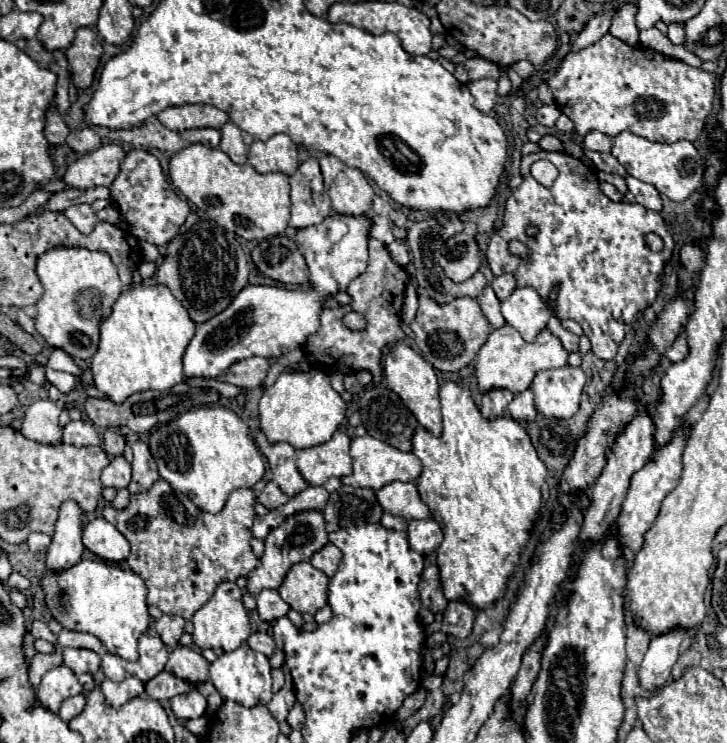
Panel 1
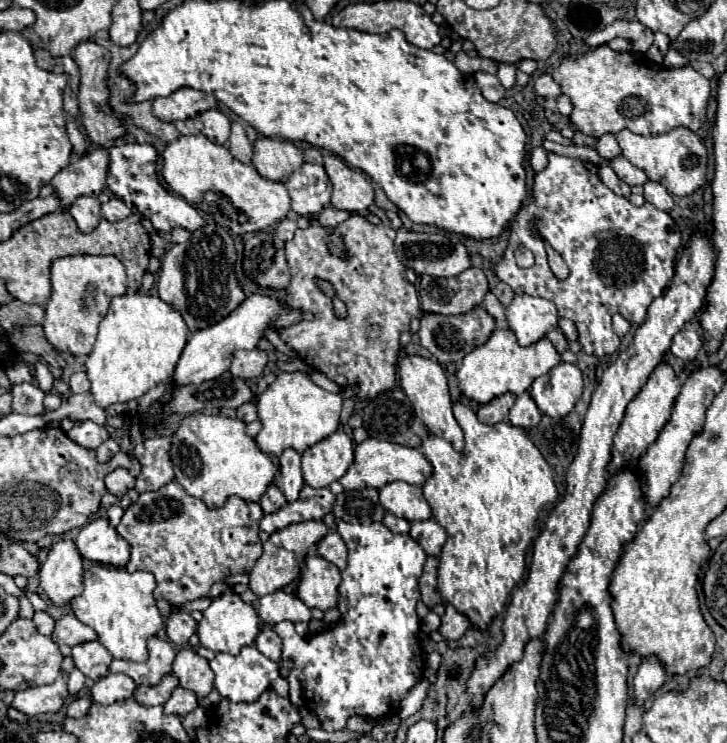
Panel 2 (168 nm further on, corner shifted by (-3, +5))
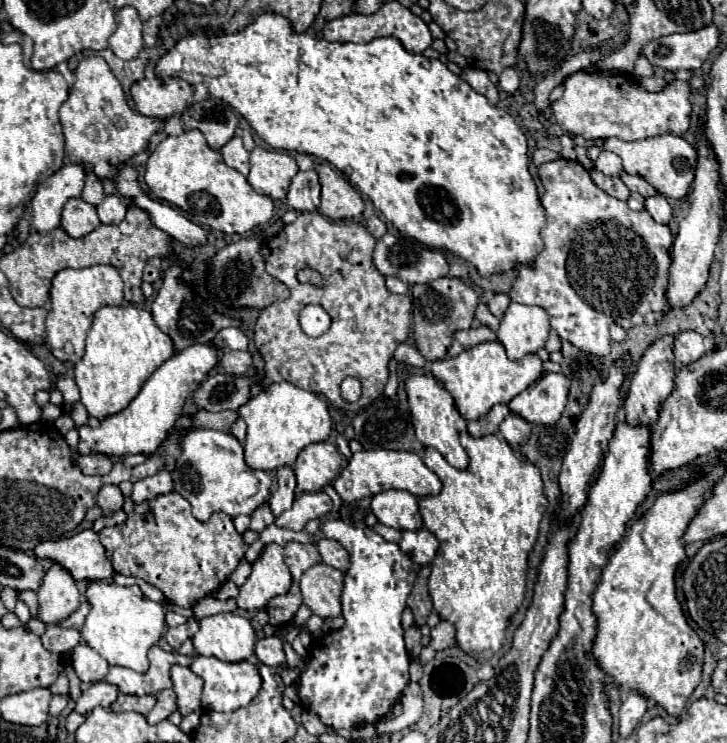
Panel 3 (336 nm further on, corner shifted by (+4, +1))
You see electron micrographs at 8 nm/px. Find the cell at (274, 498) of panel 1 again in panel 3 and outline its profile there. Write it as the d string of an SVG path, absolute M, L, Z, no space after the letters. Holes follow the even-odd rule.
M262 504L260 508L256 508L250 518L252 518L250 530L254 530L254 532L262 532L266 526L270 526L274 522L274 516L272 516L268 504Z

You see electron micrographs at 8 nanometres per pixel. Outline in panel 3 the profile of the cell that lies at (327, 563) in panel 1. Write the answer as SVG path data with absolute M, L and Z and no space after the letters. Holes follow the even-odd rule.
M322 538L322 540L318 540L316 546L318 546L320 554L322 554L322 562L324 562L324 564L334 566L334 568L338 568L338 570L342 570L342 572L348 570L348 566L350 566L350 556L348 556L348 552L342 548L340 542L330 540L330 538Z

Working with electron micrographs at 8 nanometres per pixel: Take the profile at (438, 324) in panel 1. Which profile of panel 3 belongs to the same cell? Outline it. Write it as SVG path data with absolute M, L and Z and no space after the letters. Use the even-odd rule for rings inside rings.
M476 324L476 330L470 328L470 330L460 330L454 334L448 356L458 356L462 350L468 350L468 348L474 348L482 342L492 342L492 340L496 340L496 334L490 328Z

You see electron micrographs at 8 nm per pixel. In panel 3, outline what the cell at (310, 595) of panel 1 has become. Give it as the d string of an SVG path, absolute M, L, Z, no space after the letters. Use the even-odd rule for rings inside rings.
M328 564L312 566L308 572L304 572L300 588L304 604L308 604L314 614L322 618L342 614L340 596L344 588L344 572L338 568L332 568Z

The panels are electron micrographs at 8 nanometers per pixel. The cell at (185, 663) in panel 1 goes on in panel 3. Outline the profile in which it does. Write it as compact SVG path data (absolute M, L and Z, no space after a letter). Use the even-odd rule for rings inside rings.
M174 666L172 668L172 682L174 682L174 692L178 696L178 712L182 716L190 712L198 712L200 706L200 696L202 696L202 680L196 676L190 668L186 666Z

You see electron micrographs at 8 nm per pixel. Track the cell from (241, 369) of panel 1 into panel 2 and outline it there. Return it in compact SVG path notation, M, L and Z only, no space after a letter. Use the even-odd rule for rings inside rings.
M255 348L255 350L237 350L233 354L229 372L233 376L237 376L237 378L243 378L243 380L255 380L257 376L263 374L265 366L267 366L265 350L261 350L261 348Z

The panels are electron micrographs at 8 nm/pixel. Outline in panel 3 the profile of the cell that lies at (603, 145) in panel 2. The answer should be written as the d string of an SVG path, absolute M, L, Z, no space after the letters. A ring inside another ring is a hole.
M600 152L600 156L594 162L594 168L606 176L620 176L622 174L622 160L620 160L620 156L616 156L612 152Z

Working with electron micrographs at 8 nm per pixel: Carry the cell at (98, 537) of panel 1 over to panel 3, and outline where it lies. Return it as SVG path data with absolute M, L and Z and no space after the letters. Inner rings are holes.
M82 530L62 540L40 542L34 552L38 558L60 564L74 580L110 580L114 574L94 530Z

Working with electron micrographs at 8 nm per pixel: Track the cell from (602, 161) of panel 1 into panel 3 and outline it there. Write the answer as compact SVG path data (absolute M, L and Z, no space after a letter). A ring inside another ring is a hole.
M622 174L622 180L624 180L624 184L628 184L628 188L632 190L632 192L640 192L644 198L650 198L650 196L656 196L658 192L642 178L642 176L630 176L630 174Z

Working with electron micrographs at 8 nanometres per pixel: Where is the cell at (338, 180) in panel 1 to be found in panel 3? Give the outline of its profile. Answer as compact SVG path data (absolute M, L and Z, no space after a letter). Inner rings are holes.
M326 162L316 164L314 170L318 172L322 184L322 202L318 206L322 216L330 220L348 220L362 214L364 202L360 194L342 178L340 172Z

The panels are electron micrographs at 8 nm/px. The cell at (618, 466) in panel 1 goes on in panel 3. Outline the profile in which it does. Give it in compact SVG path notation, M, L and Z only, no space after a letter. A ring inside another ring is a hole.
M662 336L658 340L654 340L642 354L636 372L632 376L632 384L628 390L628 398L624 402L624 410L626 410L626 422L628 424L654 424L658 420L658 408L660 402L664 402L672 388L674 388L674 354L672 354L672 346L674 346L674 336Z

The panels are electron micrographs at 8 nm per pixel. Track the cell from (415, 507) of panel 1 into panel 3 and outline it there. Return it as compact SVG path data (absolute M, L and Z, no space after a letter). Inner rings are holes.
M386 490L372 498L372 512L384 526L404 530L420 530L422 516L418 512L418 498L404 490Z

